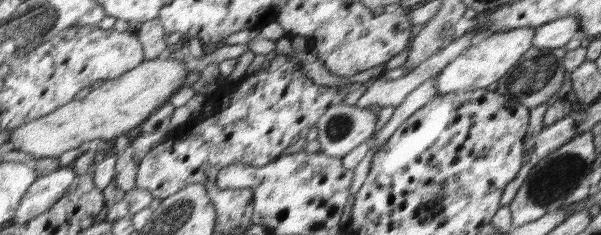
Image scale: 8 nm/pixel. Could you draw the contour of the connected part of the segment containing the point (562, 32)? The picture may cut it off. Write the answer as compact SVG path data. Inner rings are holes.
M566 16L552 23L536 27L534 48L558 49L565 47L580 29L578 17Z

